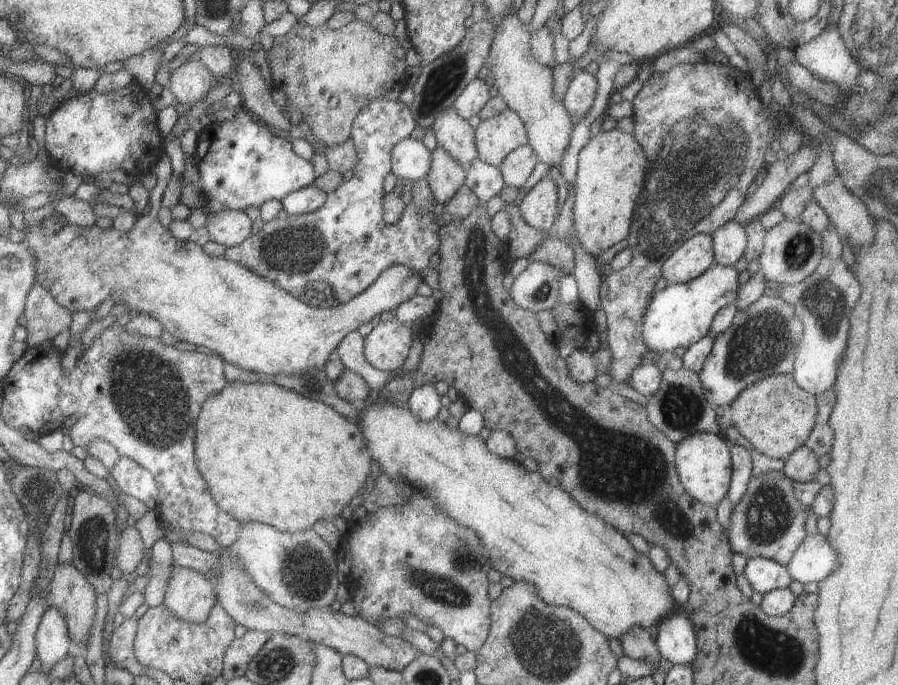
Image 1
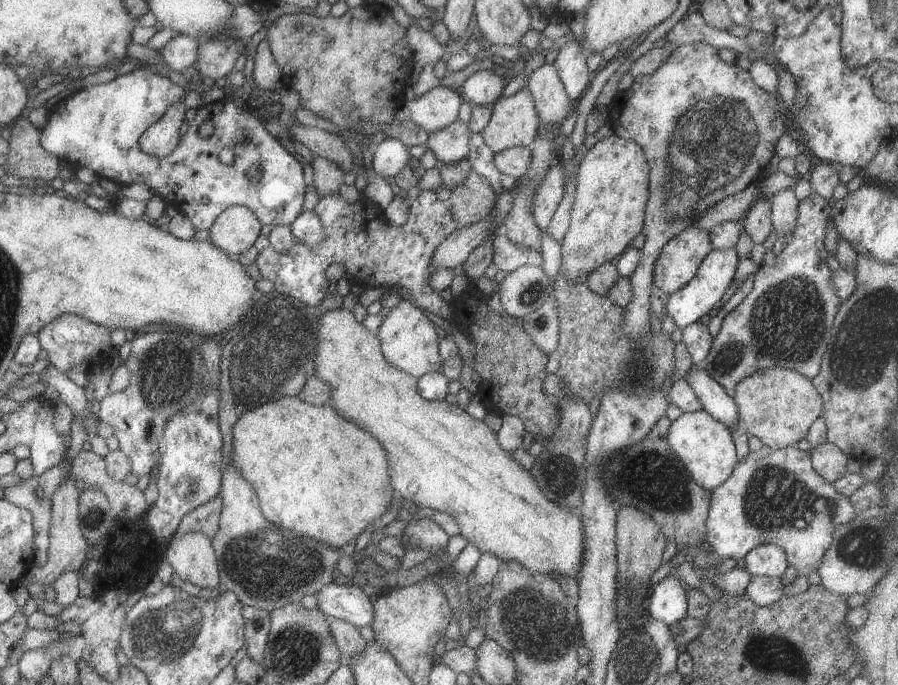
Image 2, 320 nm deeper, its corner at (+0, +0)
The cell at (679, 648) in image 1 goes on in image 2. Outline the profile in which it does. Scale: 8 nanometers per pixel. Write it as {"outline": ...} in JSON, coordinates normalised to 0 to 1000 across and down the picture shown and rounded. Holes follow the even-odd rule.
{"outline":[[[738,842],[723,861],[723,899],[745,914],[764,898],[764,872],[761,854],[752,842]]]}

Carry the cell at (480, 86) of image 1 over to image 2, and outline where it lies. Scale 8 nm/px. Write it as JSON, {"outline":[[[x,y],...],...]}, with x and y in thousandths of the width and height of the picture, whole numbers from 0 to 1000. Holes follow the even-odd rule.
{"outline":[[[547,102],[524,105],[521,112],[511,118],[518,147],[524,155],[550,150],[559,140],[561,124],[561,117]]]}

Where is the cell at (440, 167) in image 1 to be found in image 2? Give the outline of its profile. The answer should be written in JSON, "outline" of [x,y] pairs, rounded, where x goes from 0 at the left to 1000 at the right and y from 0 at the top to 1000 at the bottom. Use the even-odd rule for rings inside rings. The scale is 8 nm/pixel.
{"outline":[[[512,174],[489,190],[477,194],[473,212],[487,229],[488,238],[506,238],[520,228],[520,203],[524,193]]]}

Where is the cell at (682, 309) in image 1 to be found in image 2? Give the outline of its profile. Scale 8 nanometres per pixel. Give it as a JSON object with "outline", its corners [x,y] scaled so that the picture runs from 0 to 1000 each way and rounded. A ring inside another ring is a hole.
{"outline":[[[814,361],[808,364],[794,364],[790,366],[781,381],[774,403],[765,410],[756,423],[745,431],[741,444],[738,444],[738,455],[747,463],[752,473],[752,479],[763,479],[766,473],[774,470],[784,458],[788,458],[790,453],[800,444],[805,432],[805,426],[810,423],[812,412],[817,404],[820,388],[822,387],[821,366]]]}

